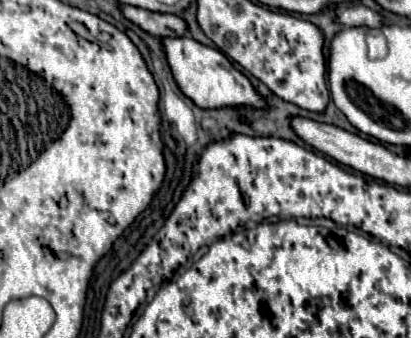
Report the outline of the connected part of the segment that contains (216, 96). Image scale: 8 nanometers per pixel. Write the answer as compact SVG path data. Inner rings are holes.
M183 35L177 39L163 39L167 61L171 65L173 77L179 83L181 91L201 109L239 109L239 107L253 107L265 109L265 101L255 91L251 81L233 67L233 63L215 47L201 45L191 35Z

